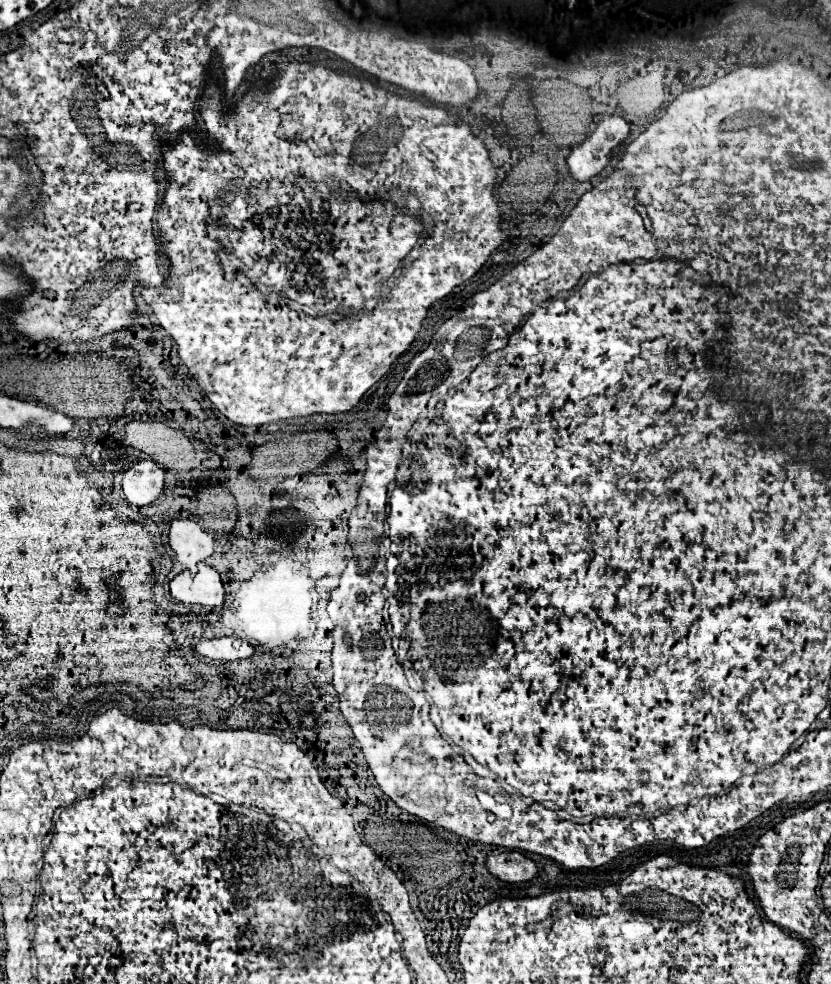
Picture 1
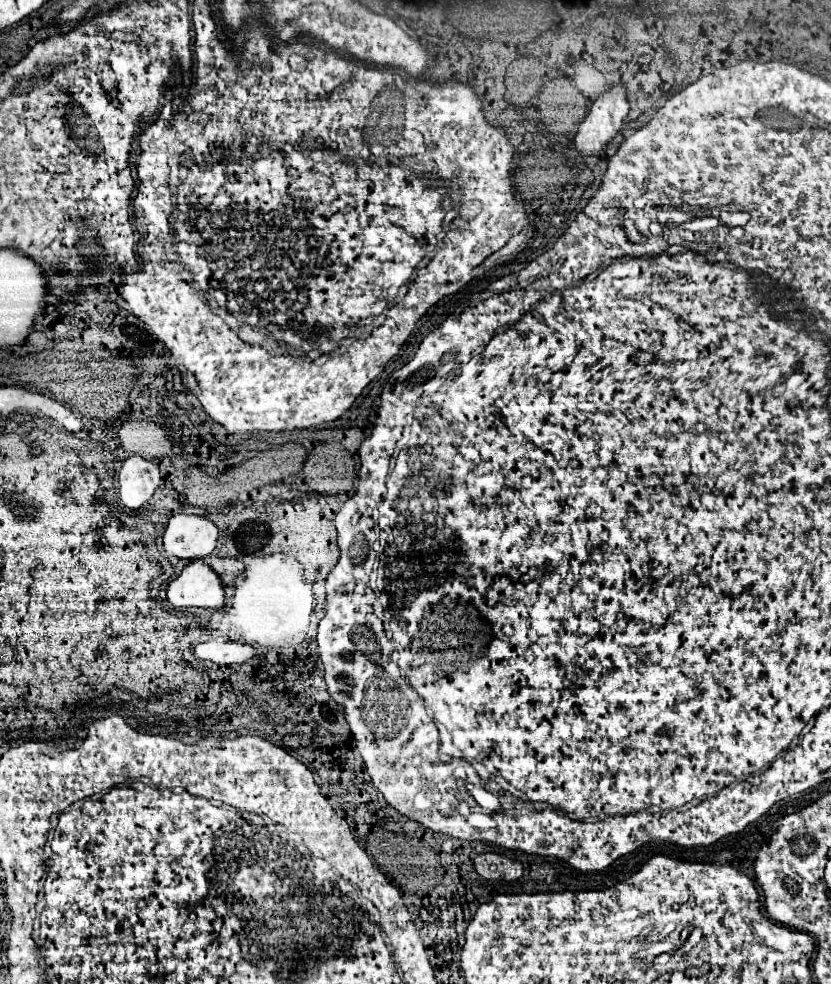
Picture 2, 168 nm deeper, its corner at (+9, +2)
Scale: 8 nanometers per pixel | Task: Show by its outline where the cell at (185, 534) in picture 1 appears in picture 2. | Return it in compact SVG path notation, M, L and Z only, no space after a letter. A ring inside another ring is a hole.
M175 514L163 534L163 546L177 558L197 560L215 550L217 538L219 530L215 530L215 524L209 518L197 514Z

